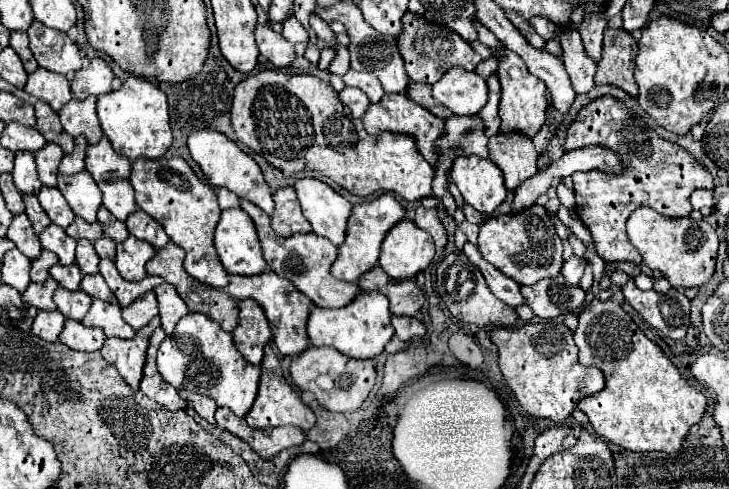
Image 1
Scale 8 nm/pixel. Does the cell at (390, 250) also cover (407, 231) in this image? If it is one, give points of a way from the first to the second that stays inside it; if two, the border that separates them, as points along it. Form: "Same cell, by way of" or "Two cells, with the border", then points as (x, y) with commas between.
Same cell, by way of (399, 249)

